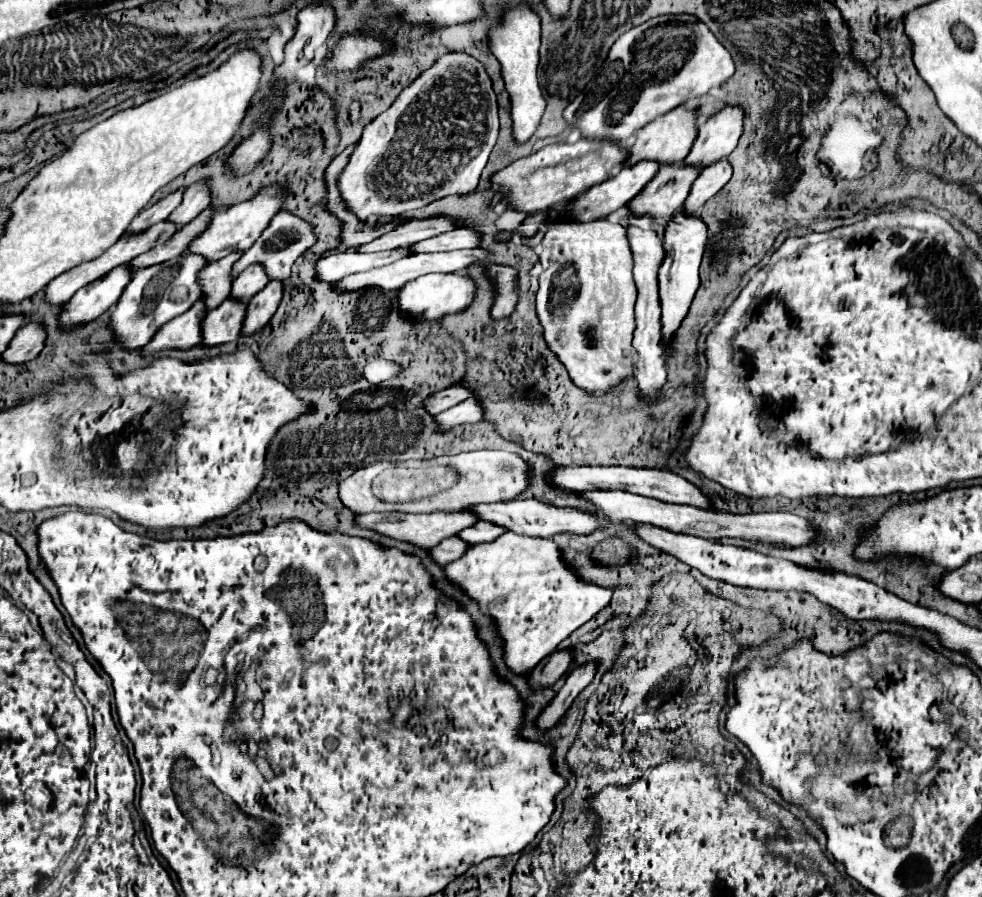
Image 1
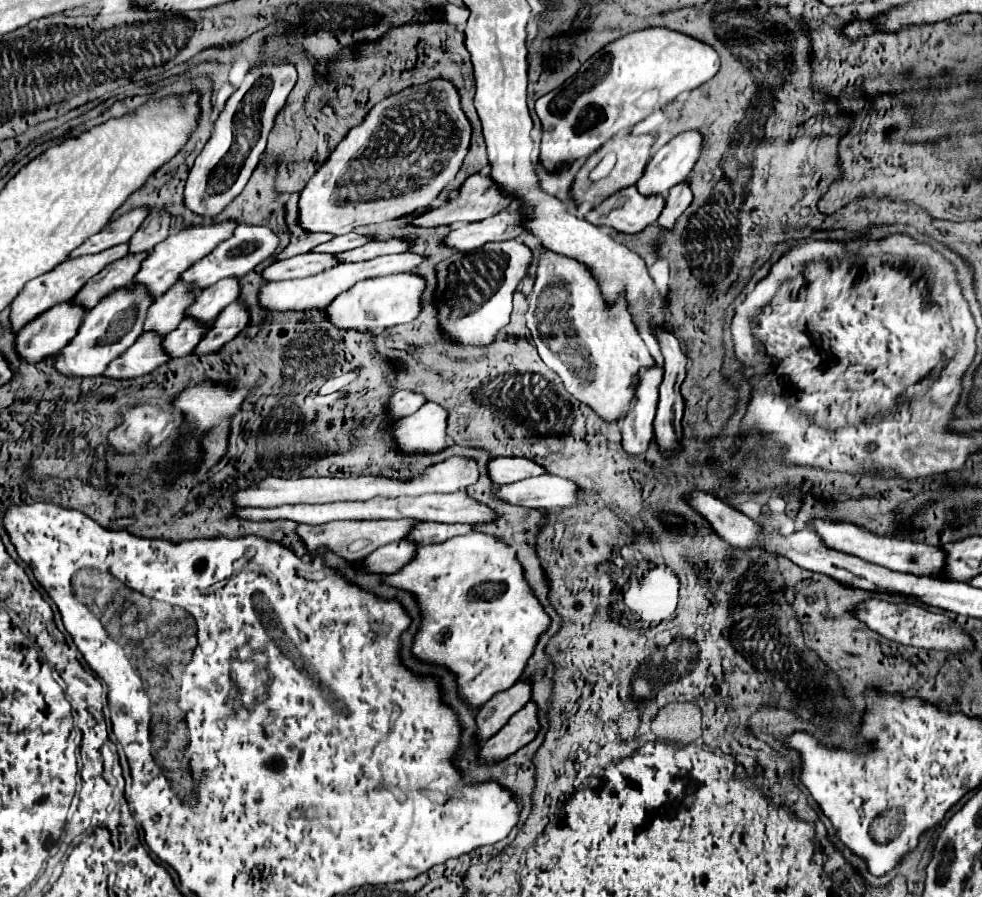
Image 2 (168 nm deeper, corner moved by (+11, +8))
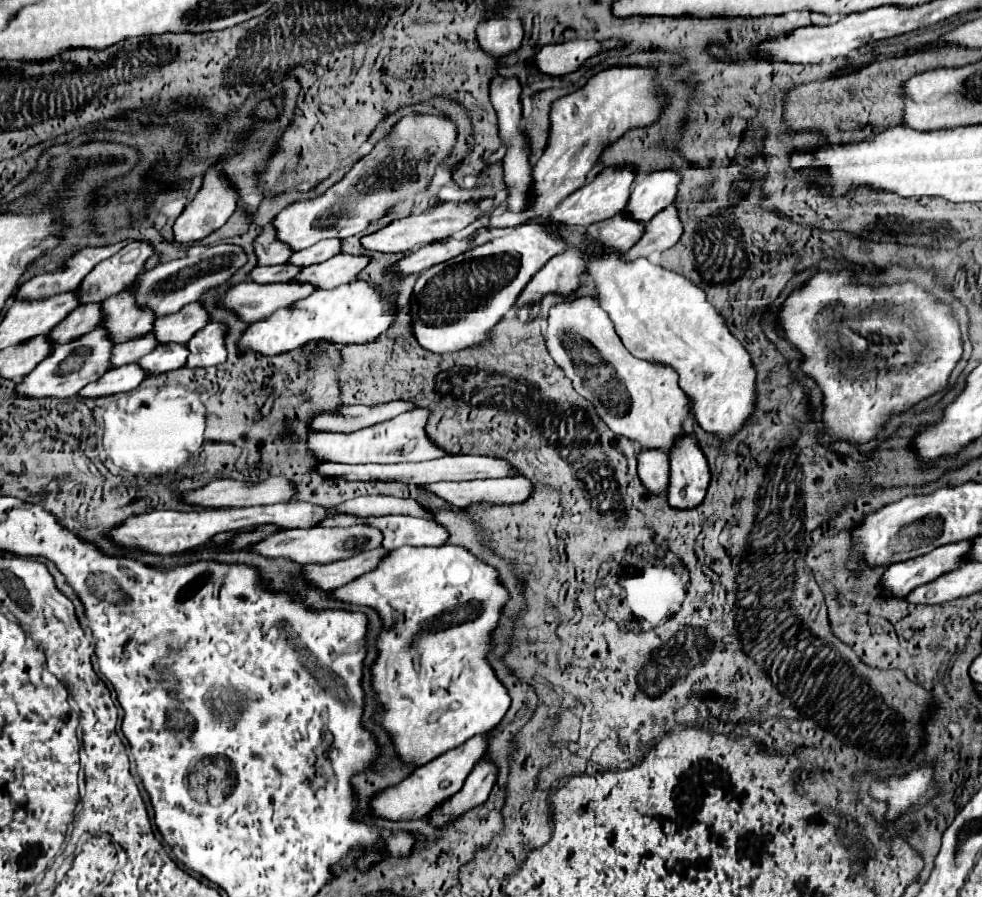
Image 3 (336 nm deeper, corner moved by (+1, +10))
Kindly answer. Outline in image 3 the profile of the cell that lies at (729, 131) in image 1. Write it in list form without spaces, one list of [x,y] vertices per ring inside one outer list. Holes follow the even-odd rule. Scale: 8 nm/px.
[[[673,168],[639,174],[635,190],[631,192],[627,212],[635,220],[649,222],[657,212],[667,208],[677,198],[677,188],[683,174]]]

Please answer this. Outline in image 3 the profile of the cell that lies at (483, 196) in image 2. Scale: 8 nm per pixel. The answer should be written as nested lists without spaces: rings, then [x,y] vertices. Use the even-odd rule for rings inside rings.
[[[469,198],[469,200],[465,200],[465,202],[441,202],[441,204],[429,206],[429,208],[423,210],[421,214],[393,220],[387,228],[363,236],[363,238],[361,238],[361,244],[363,244],[367,250],[371,250],[371,252],[409,252],[409,250],[413,250],[413,248],[419,248],[421,244],[435,242],[435,240],[441,240],[441,238],[451,236],[453,232],[463,230],[465,226],[473,224],[481,214],[483,214],[483,210],[481,210],[481,200]]]

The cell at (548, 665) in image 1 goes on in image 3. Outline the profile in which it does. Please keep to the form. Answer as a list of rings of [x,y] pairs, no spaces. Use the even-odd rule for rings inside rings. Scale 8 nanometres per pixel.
[[[477,734],[473,738],[469,738],[465,744],[441,754],[439,758],[431,760],[425,766],[419,766],[409,778],[405,778],[401,784],[387,788],[383,792],[379,792],[373,800],[371,800],[371,808],[375,816],[383,816],[387,820],[415,820],[425,816],[427,812],[431,812],[439,802],[451,798],[453,794],[457,794],[465,782],[465,778],[469,776],[469,772],[473,770],[473,766],[485,756],[489,746],[489,734]]]

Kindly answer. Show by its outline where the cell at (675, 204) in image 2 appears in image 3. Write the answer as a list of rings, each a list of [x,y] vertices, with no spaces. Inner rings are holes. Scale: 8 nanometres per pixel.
[[[675,204],[661,210],[651,222],[647,224],[647,230],[643,238],[627,252],[627,258],[639,258],[649,256],[651,252],[663,252],[671,248],[683,234],[683,222],[679,218],[679,208]]]

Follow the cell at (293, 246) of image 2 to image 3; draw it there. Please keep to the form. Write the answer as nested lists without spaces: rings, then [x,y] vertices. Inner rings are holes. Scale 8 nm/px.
[[[271,222],[263,228],[263,232],[255,238],[255,252],[259,258],[259,264],[285,264],[293,250],[285,246],[283,242],[277,242],[277,230],[271,226]]]

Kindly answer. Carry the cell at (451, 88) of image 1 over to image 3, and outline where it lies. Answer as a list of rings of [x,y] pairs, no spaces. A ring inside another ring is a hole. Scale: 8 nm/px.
[[[445,114],[403,116],[367,156],[353,164],[343,180],[327,188],[317,198],[297,200],[283,208],[273,222],[277,228],[277,238],[297,252],[317,244],[323,238],[347,238],[363,232],[371,222],[385,218],[395,204],[415,198],[431,184],[435,168],[455,148],[457,134],[457,122]]]

